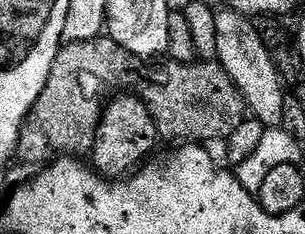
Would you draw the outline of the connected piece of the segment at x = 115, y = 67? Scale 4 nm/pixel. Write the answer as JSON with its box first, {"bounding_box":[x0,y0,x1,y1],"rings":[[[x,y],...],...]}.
{"bounding_box":[16,35,247,167],"rings":[[[102,35],[95,39],[87,39],[83,43],[71,43],[70,45],[62,44],[61,50],[55,55],[55,63],[51,67],[51,75],[47,79],[47,83],[43,87],[43,91],[39,95],[39,99],[33,104],[33,110],[27,115],[27,119],[21,125],[21,134],[17,140],[16,160],[22,161],[25,165],[37,165],[36,167],[45,167],[57,160],[59,157],[76,157],[84,158],[86,155],[92,154],[93,144],[97,138],[97,125],[101,121],[101,114],[105,111],[107,102],[114,95],[120,94],[124,90],[126,94],[132,95],[140,99],[147,107],[147,111],[151,111],[151,115],[155,119],[155,127],[157,128],[158,138],[165,137],[169,143],[210,143],[209,141],[224,142],[235,131],[235,127],[239,127],[247,120],[247,110],[245,100],[239,91],[239,87],[235,87],[235,83],[231,79],[231,75],[227,75],[227,71],[216,60],[206,61],[204,63],[194,63],[192,65],[181,65],[178,61],[168,59],[158,63],[153,59],[146,59],[135,55],[131,51],[127,51],[123,47],[119,47],[119,43],[115,43],[113,38],[108,35]]]}

